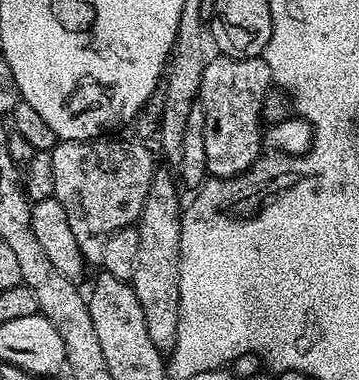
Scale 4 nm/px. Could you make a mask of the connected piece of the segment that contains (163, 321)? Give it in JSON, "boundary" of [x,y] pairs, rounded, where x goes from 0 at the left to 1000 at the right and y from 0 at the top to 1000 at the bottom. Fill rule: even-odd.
{"boundary":[[[454,450],[435,453],[426,482],[415,482],[415,513],[404,513],[404,545],[393,555],[382,584],[387,605],[387,626],[382,629],[382,692],[370,692],[370,724],[362,745],[370,766],[382,776],[382,797],[393,797],[393,818],[404,826],[404,863],[415,871],[415,892],[432,908],[435,918],[446,924],[471,924],[487,911],[487,892],[493,887],[493,839],[499,837],[499,653],[504,650],[504,529],[499,539],[499,503],[476,479],[476,466]]]}

